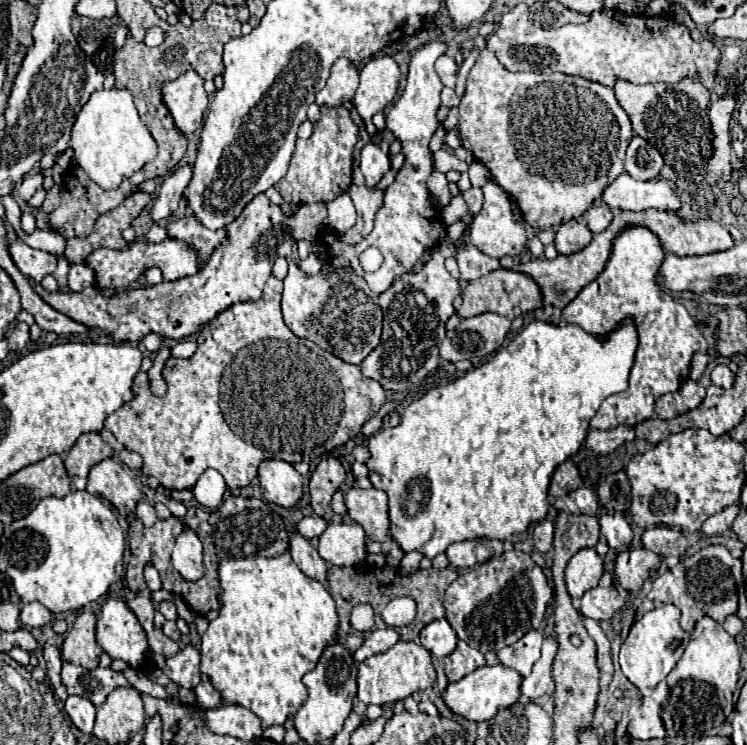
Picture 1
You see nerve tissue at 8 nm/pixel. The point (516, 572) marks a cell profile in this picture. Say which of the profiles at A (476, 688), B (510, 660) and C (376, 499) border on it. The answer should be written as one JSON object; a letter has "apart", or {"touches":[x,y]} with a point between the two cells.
{"A":{"touches":[492,665]},"B":{"touches":[514,643]},"C":"apart"}

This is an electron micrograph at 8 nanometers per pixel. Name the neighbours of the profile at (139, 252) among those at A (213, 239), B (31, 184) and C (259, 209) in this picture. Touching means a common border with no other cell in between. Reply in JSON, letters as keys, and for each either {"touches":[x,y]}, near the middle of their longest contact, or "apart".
{"A":{"touches":[188,244]},"B":"apart","C":{"touches":[182,277]}}

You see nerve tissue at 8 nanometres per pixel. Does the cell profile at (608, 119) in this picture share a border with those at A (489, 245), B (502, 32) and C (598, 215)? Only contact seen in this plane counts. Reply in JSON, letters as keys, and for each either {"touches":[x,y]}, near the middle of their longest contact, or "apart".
{"A":{"touches":[502,188]},"B":{"touches":[546,73]},"C":{"touches":[588,209]}}

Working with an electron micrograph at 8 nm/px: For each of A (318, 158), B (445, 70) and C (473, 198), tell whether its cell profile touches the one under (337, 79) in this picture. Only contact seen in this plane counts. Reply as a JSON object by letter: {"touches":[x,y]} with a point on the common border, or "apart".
{"A":{"touches":[331,107]},"B":"apart","C":"apart"}

